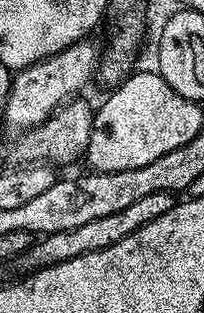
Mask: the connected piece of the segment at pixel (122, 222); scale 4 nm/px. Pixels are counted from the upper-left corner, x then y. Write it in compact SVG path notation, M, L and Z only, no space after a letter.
M153 192L153 196L144 196L134 204L129 204L129 208L124 208L122 212L112 212L109 216L91 221L90 224L81 224L81 228L42 235L41 240L32 241L30 248L18 258L17 266L20 266L23 272L34 272L44 270L47 266L56 266L65 260L80 258L89 252L101 252L101 248L109 248L125 240L125 236L145 228L145 224L157 220L157 216L165 216L165 212L172 210L176 204L175 194Z

